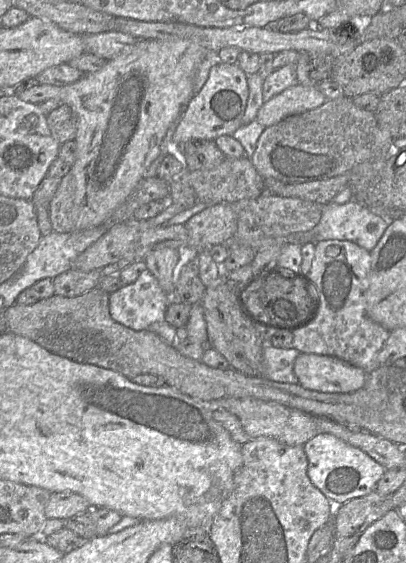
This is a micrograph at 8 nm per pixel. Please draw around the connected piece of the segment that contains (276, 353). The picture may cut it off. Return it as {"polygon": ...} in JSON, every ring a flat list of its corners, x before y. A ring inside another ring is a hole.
{"polygon":[[266,344,263,349,264,371,262,377,283,383,298,384,294,373,295,360,301,352,294,347,285,349]]}

